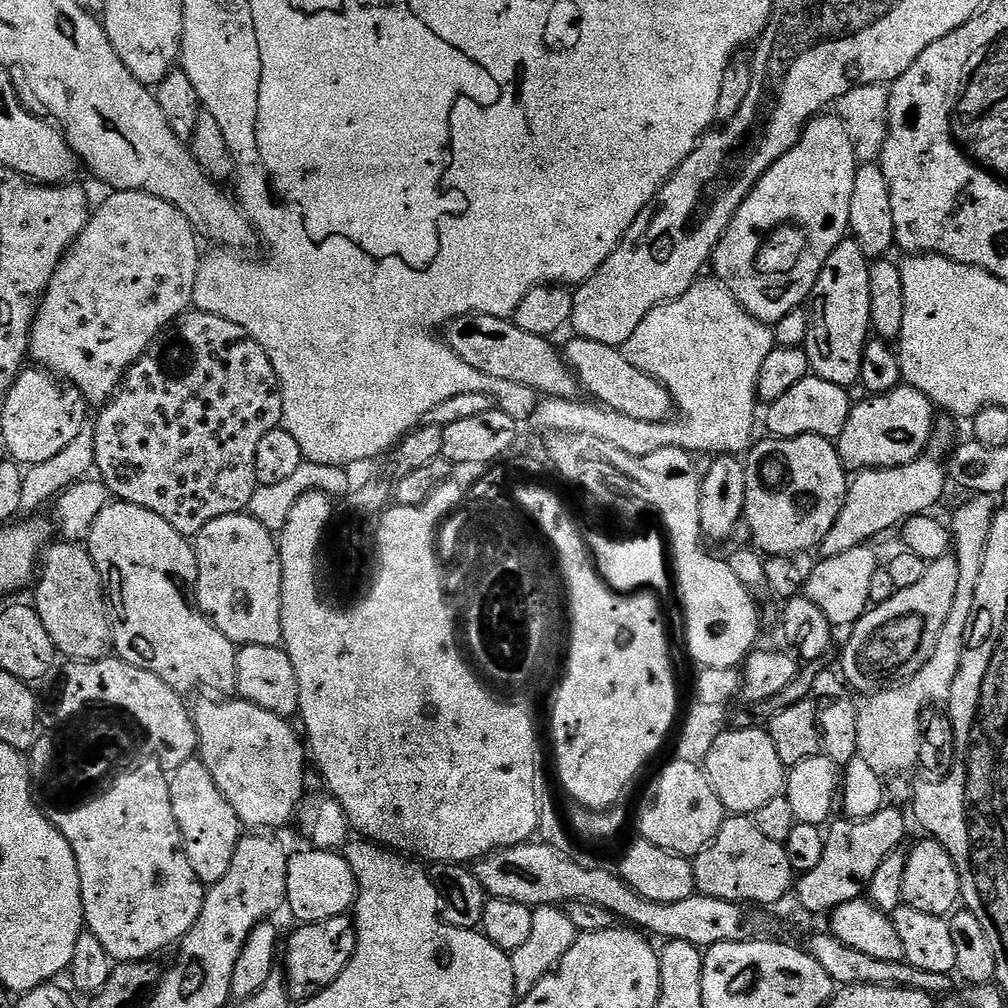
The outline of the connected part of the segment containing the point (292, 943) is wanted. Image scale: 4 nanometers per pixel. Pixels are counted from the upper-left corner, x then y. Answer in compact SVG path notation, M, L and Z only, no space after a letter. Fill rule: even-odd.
M351 915L335 916L329 920L322 922L314 922L313 924L300 924L297 932L288 940L288 949L282 952L282 971L285 981L288 985L288 994L293 1001L303 1002L309 1000L311 996L320 993L321 988L327 988L328 985L335 982L338 974L342 974L342 970L350 962L350 958L356 949L356 926Z

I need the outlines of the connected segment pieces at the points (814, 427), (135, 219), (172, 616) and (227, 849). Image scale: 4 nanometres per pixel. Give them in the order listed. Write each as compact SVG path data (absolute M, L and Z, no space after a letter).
M809 374L805 380L798 382L798 386L794 386L794 390L786 390L782 398L767 405L767 435L785 440L795 436L814 434L833 442L839 441L854 403L853 397L848 397L848 392L849 389L843 384L826 382L821 376Z
M113 191L100 204L100 209L93 211L88 218L87 226L82 234L72 244L72 249L64 255L58 270L54 270L54 278L50 278L48 288L40 298L40 309L36 311L36 317L32 323L32 333L28 343L28 351L31 359L46 372L61 381L67 382L73 388L79 388L84 399L92 406L103 406L116 395L117 388L124 381L124 376L137 358L146 351L152 343L171 325L177 318L189 311L194 294L194 282L198 278L202 251L196 243L198 237L196 231L190 226L190 222L170 202L162 198L154 198L154 194L145 192L117 192Z
M111 502L94 519L93 528L90 530L86 541L86 547L94 566L98 570L98 574L104 580L104 591L110 605L112 643L115 655L119 659L124 660L130 666L150 670L150 674L158 674L158 678L162 678L162 682L166 682L166 686L170 686L181 694L188 694L191 688L209 688L212 692L220 692L212 694L232 694L236 692L236 654L238 648L237 645L230 642L230 638L226 638L226 634L222 634L222 630L218 630L208 621L207 616L194 603L192 595L196 582L196 549L190 543L189 537L178 534L178 530L174 530L174 526L170 526L170 522L166 522L166 518L158 518L158 514L154 514L142 506Z
M198 758L182 762L178 770L171 772L168 785L170 806L174 806L174 818L184 839L186 858L190 858L190 866L194 866L194 874L201 884L205 886L217 884L222 874L230 870L230 861L234 859L234 850L242 835L238 814L234 814L222 790L214 786L210 770L206 770L206 766Z

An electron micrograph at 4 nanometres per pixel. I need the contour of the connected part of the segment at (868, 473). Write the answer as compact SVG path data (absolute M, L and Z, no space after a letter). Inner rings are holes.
M937 427L932 433L930 455L922 455L901 468L870 468L857 471L851 477L842 514L838 514L838 522L834 522L830 534L826 534L820 544L819 555L825 557L846 554L846 550L867 545L882 530L903 525L910 516L931 513L932 507L944 496L946 468L941 461L945 459L953 444L951 434L946 429ZM931 452L934 459L941 459L940 464L931 460Z

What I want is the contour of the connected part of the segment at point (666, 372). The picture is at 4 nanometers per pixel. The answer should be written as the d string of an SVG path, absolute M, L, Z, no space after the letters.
M701 278L690 286L690 290L686 290L686 294L651 308L646 318L638 322L638 330L634 330L634 334L630 334L630 338L626 338L622 345L624 357L626 362L630 362L630 366L638 366L638 370L653 376L659 384L668 389L678 416L680 412L680 420L647 424L618 415L598 404L545 397L537 403L531 423L545 428L545 433L548 434L576 433L600 438L636 459L648 458L654 452L668 448L683 448L689 454L744 454L754 443L752 431L756 428L758 374L761 373L763 362L775 347L775 331L769 325L751 316L720 280Z

